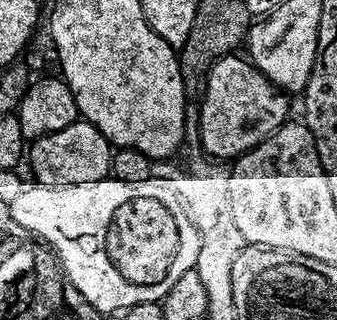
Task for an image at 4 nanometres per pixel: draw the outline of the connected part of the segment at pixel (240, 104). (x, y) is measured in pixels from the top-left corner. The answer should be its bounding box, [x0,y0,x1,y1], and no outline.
[200,53,289,160]

